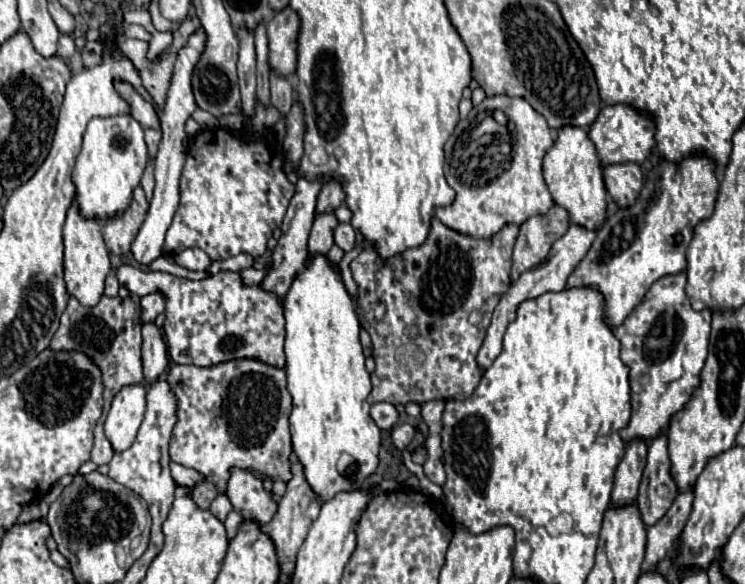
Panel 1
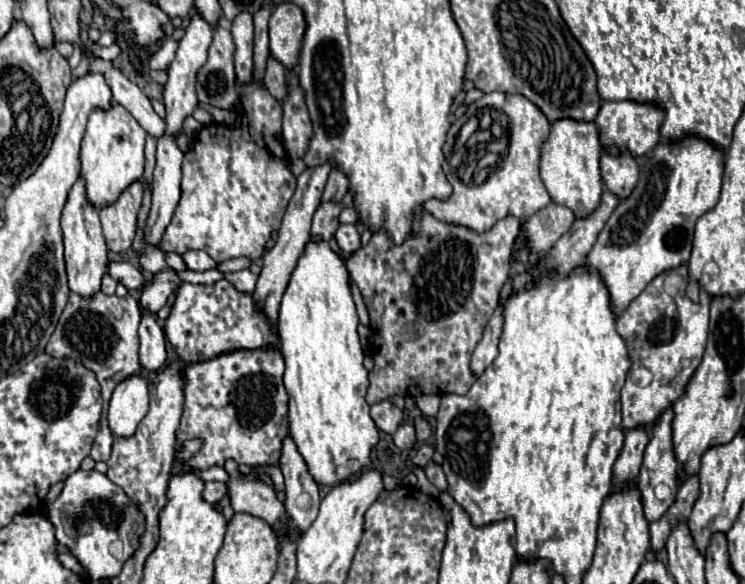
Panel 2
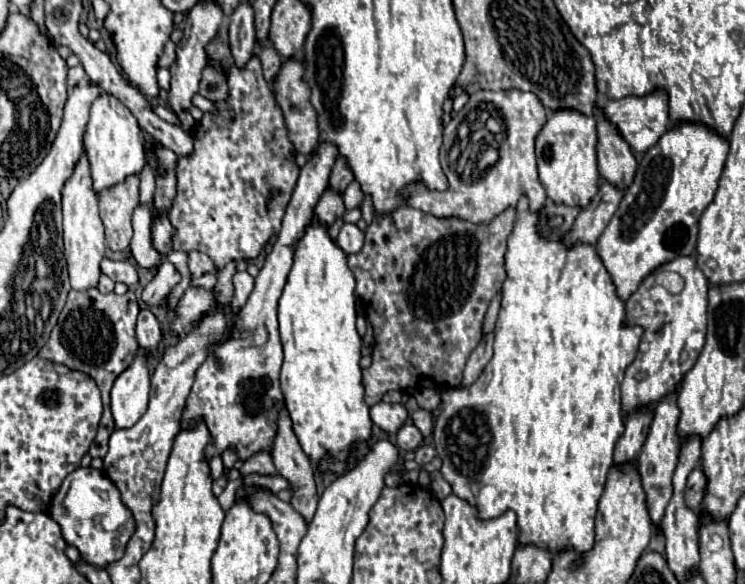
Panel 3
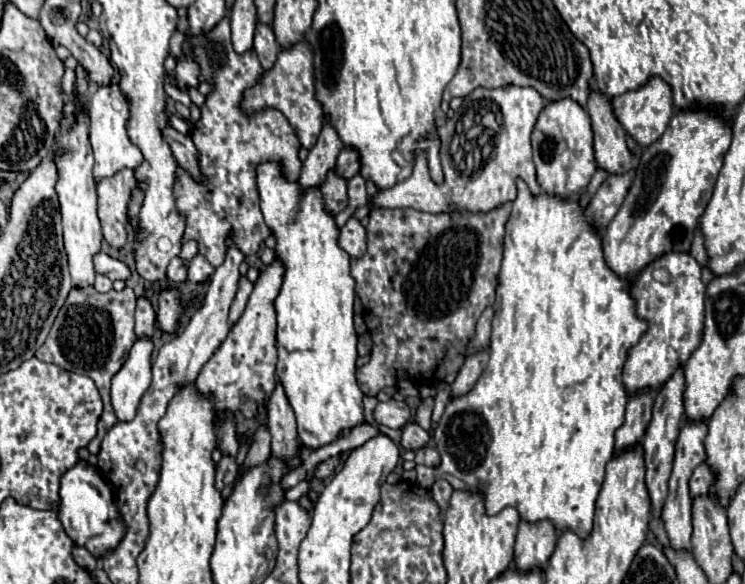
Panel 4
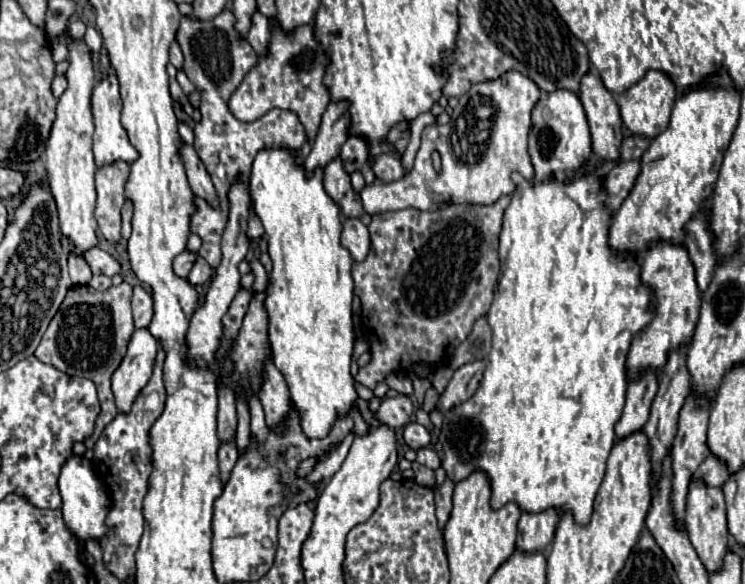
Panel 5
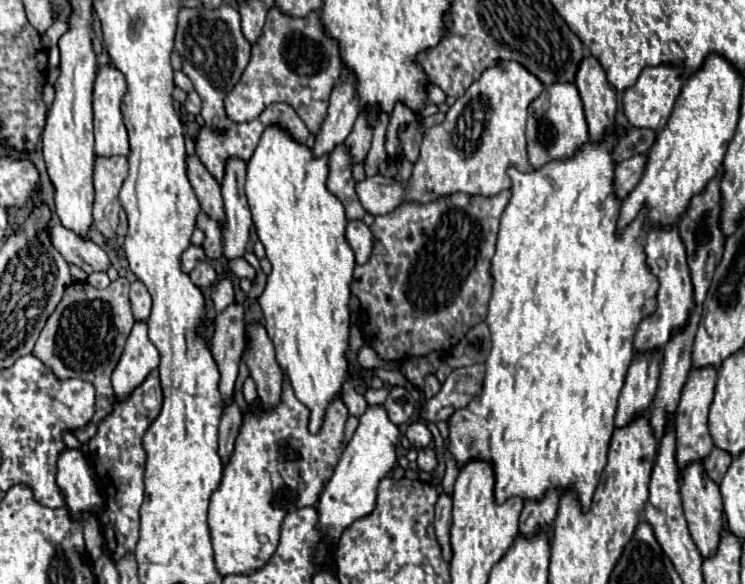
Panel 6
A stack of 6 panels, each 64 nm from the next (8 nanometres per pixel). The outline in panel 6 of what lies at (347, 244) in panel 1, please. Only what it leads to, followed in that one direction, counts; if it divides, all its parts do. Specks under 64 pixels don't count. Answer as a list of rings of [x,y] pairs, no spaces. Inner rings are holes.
[[[350,220],[346,224],[346,242],[354,250],[356,264],[364,264],[370,258],[374,238],[372,238],[370,228],[362,220]]]

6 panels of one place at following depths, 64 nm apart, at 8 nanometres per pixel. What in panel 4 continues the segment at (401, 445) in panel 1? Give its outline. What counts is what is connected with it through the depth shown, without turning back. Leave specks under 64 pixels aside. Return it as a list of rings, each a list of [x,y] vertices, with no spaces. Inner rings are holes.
[[[408,422],[402,428],[402,438],[400,438],[402,448],[406,448],[406,450],[418,450],[418,448],[426,446],[428,442],[430,442],[430,434],[426,430],[422,430],[416,422]]]

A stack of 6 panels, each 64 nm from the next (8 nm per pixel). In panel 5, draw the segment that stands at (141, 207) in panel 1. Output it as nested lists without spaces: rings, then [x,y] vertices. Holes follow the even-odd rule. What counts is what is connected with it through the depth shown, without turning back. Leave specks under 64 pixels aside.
[[[114,162],[112,166],[98,168],[96,172],[96,220],[100,226],[100,232],[110,244],[118,244],[122,240],[120,224],[122,216],[120,210],[126,202],[124,186],[130,176],[130,164],[126,162]]]

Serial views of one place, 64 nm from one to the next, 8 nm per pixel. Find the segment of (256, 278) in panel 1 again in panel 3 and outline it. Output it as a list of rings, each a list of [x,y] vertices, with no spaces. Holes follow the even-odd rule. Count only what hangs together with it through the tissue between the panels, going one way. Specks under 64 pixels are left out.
[[[236,272],[236,276],[232,276],[232,284],[234,284],[234,304],[232,306],[234,306],[234,312],[238,312],[254,288],[254,278],[248,272]]]

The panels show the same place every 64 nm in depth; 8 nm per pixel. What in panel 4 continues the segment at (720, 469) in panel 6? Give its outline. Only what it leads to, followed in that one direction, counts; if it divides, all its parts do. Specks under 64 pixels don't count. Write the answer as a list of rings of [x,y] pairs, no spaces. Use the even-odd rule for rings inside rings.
[[[700,464],[696,468],[696,472],[692,474],[692,478],[690,478],[690,496],[692,496],[692,500],[698,498],[698,496],[708,494],[712,486],[714,486],[712,470],[708,468],[708,464]]]

